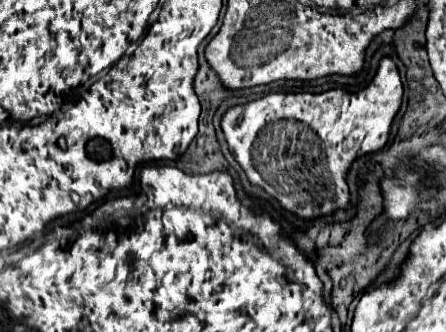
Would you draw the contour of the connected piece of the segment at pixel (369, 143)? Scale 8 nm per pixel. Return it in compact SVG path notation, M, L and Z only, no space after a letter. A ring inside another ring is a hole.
M383 57L375 77L367 87L357 91L329 89L323 93L267 93L255 101L229 107L221 117L221 131L251 185L261 187L265 193L277 199L281 207L293 209L297 217L317 219L349 207L351 201L347 187L349 167L357 157L381 151L387 145L393 119L401 109L401 97L403 85L397 65L391 57Z

